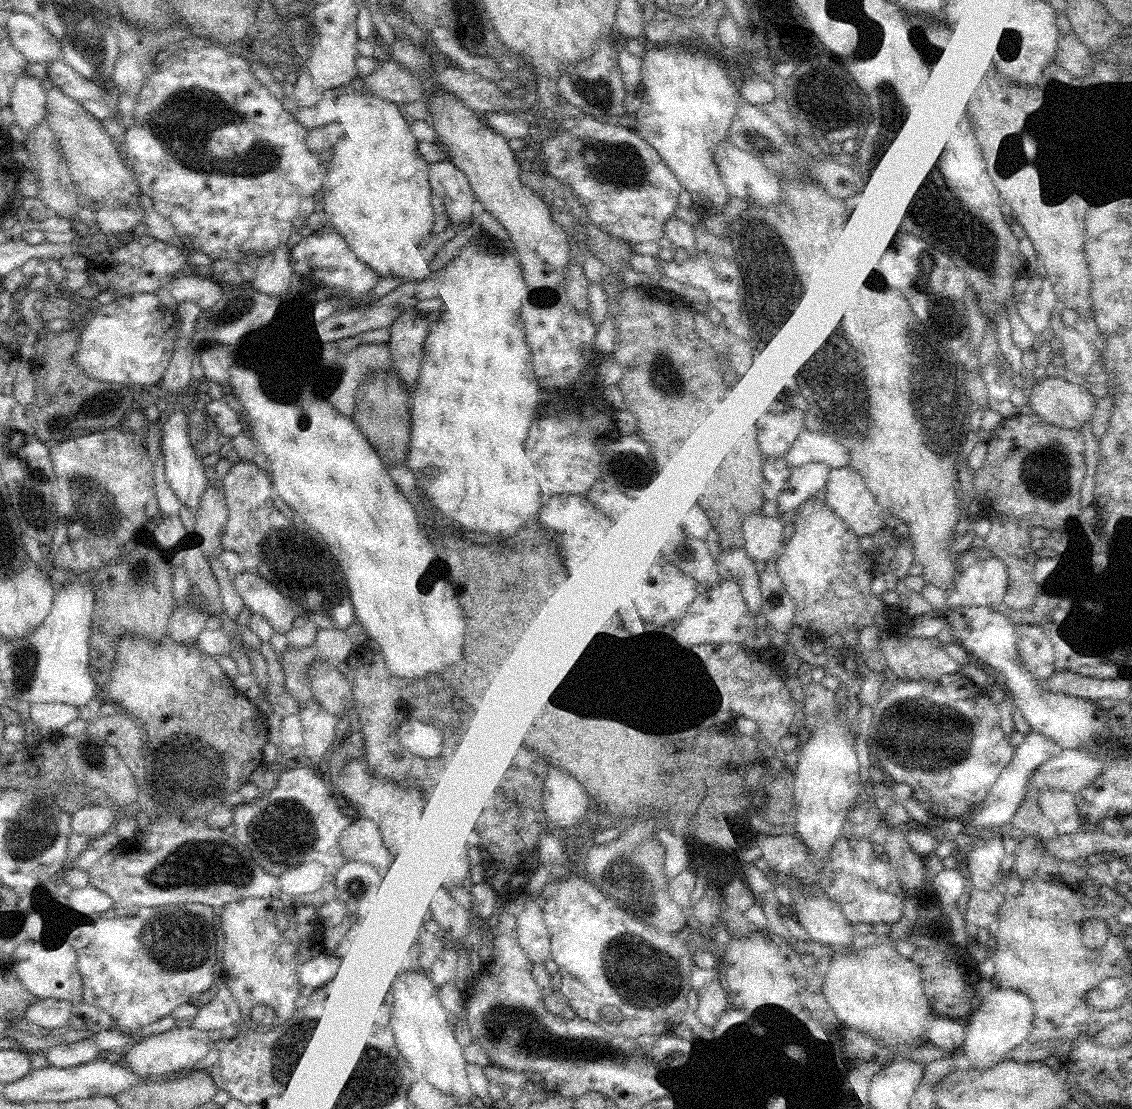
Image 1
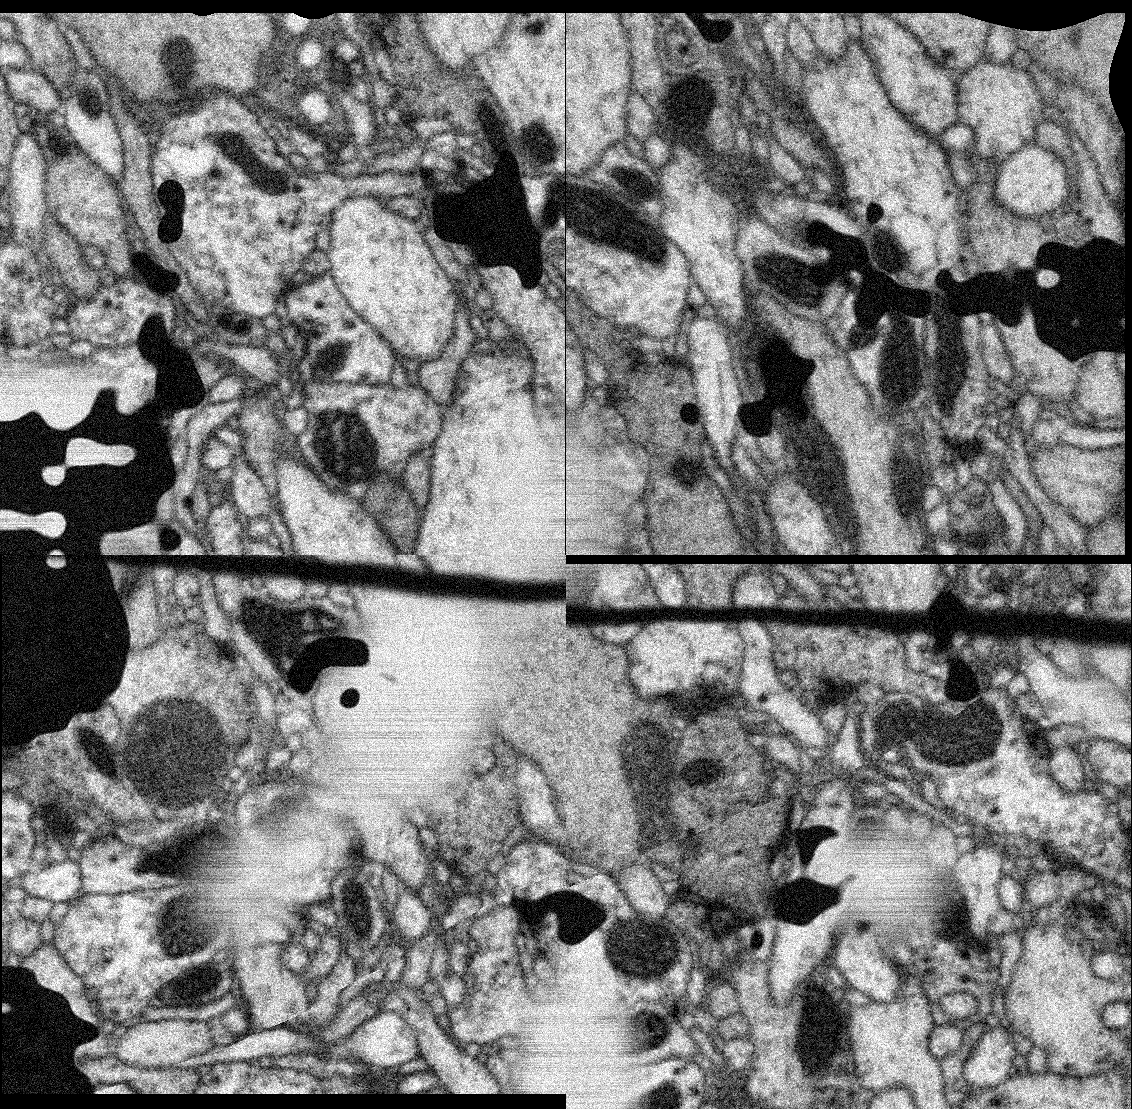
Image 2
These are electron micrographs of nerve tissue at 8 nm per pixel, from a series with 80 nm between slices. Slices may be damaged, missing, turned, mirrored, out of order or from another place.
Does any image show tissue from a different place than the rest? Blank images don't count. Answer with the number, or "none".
none

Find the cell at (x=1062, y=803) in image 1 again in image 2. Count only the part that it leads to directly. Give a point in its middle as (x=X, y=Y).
(x=1065, y=767)

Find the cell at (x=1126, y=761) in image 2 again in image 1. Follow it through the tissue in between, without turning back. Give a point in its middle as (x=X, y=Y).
(x=1071, y=771)

